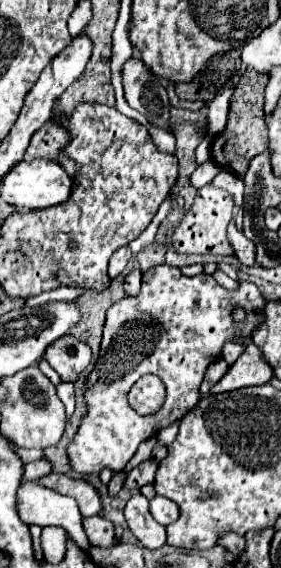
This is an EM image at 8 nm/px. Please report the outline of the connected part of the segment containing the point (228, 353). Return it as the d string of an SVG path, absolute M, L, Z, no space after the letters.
M226 345L222 351L222 357L232 365L242 353L244 353L244 345Z

